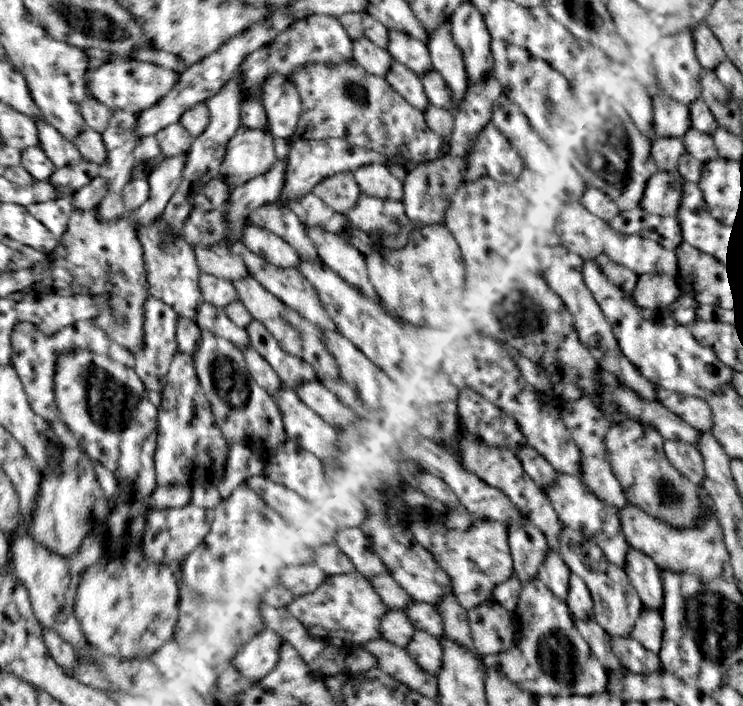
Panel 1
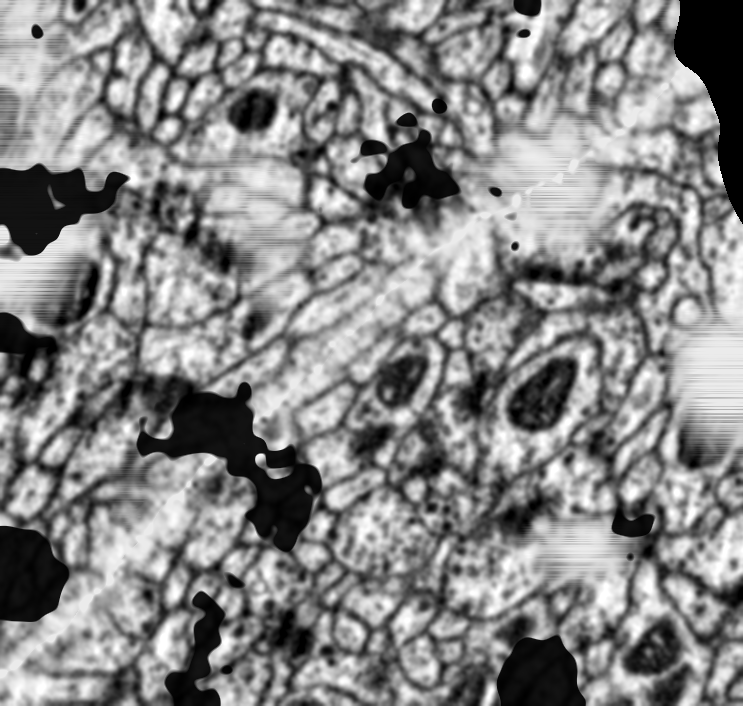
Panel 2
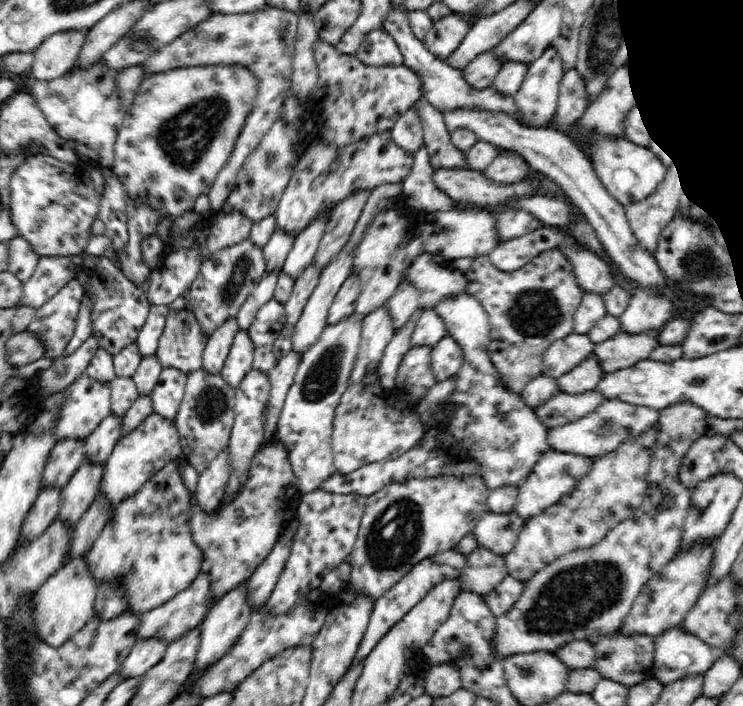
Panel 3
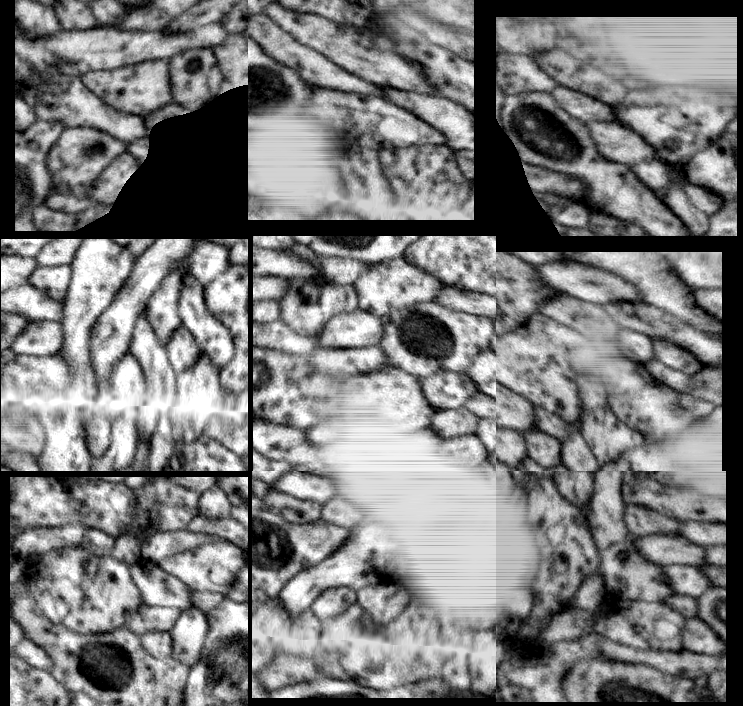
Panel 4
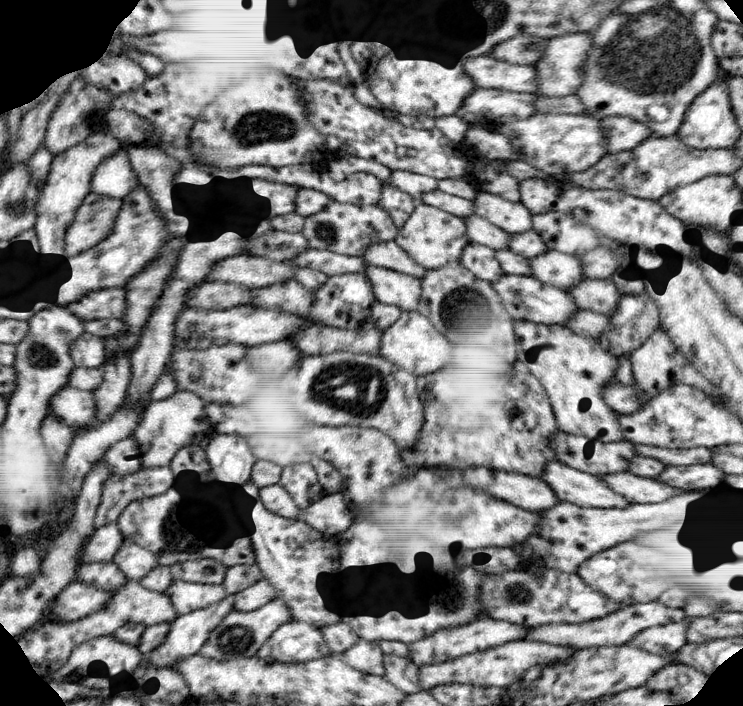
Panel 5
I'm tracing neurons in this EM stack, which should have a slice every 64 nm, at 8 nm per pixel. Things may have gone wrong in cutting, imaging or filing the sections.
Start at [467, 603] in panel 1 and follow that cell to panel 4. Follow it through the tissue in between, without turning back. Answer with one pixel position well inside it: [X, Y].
[539, 366]

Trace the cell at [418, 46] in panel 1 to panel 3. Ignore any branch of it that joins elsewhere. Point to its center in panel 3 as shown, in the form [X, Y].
[624, 349]

